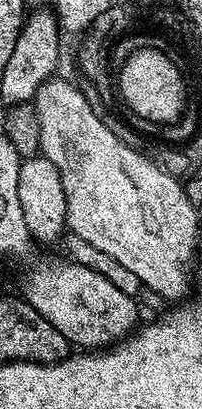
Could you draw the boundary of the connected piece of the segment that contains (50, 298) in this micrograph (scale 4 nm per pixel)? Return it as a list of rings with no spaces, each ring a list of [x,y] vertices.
[[[42,256],[26,268],[26,281],[23,282],[24,299],[40,314],[48,318],[64,338],[78,350],[101,350],[126,339],[139,327],[138,300],[124,294],[104,274],[88,270],[88,266],[75,260],[58,256]]]

